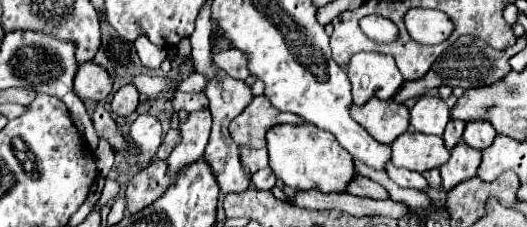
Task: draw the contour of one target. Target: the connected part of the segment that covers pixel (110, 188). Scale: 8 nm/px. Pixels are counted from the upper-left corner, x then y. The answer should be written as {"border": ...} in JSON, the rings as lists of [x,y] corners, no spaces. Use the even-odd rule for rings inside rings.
{"border":[[[107,180],[107,182],[105,182],[105,188],[103,188],[103,194],[101,194],[99,202],[97,202],[97,210],[101,210],[111,198],[115,198],[117,192],[119,192],[119,184],[117,184],[115,180]]]}

